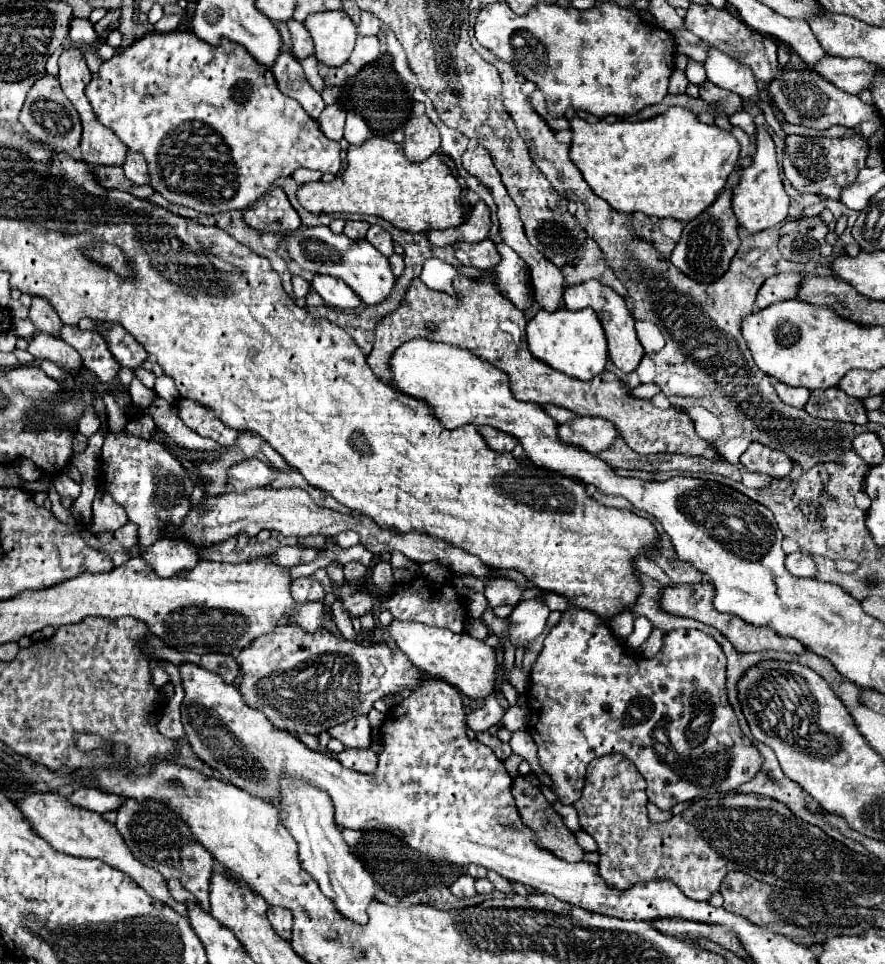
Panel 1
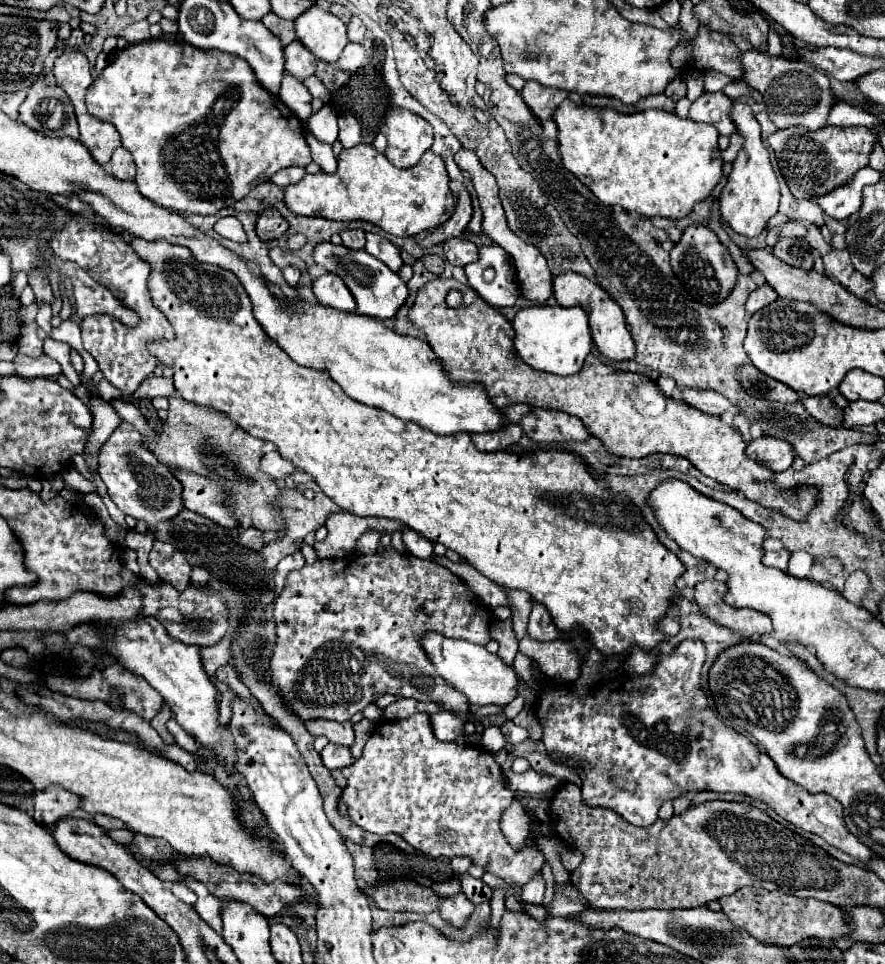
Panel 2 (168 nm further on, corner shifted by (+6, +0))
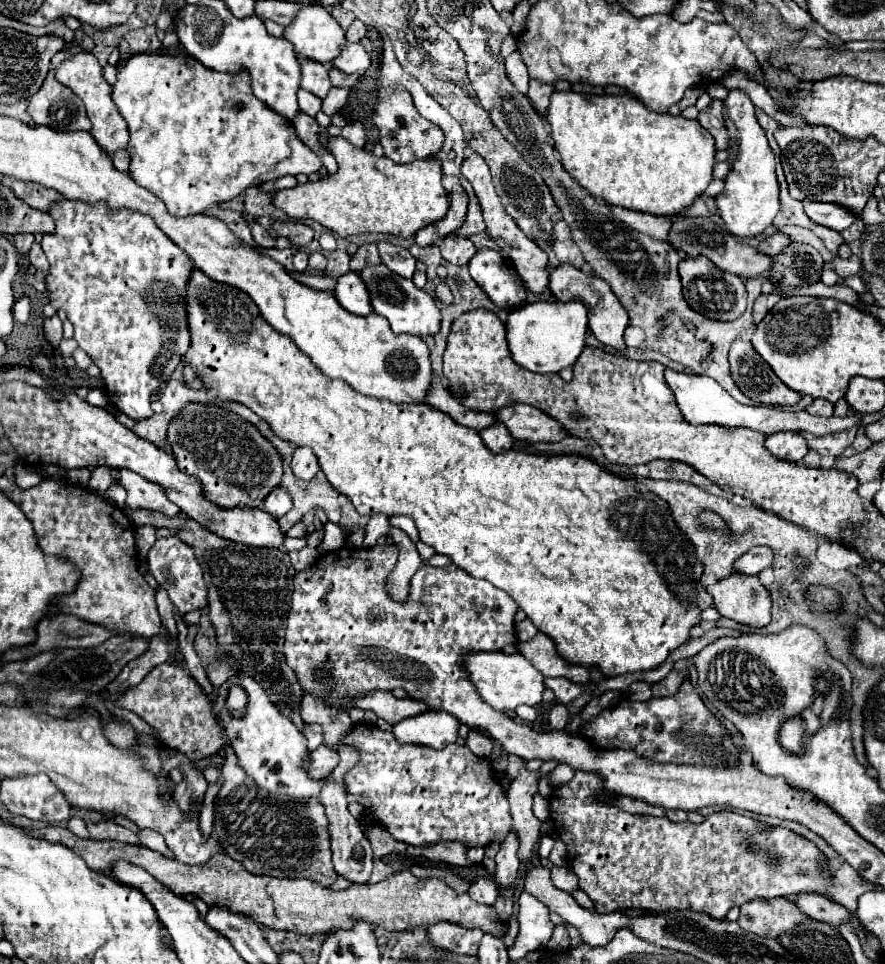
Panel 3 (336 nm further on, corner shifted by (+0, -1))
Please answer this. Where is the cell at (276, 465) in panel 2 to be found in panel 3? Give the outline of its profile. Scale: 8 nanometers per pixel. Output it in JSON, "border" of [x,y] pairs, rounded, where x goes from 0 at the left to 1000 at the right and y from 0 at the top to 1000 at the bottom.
{"border":[[[333,465],[331,477],[329,477],[329,488],[336,496],[340,498],[351,498],[360,490],[360,479],[354,467],[349,465]]]}

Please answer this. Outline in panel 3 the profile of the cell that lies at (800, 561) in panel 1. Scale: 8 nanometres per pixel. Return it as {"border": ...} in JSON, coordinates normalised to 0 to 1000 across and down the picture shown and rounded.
{"border":[[[855,566],[851,571],[846,571],[842,577],[837,577],[833,583],[831,583],[831,591],[835,591],[837,595],[858,595],[860,591],[869,589],[873,585],[873,571],[869,571],[867,566]]]}

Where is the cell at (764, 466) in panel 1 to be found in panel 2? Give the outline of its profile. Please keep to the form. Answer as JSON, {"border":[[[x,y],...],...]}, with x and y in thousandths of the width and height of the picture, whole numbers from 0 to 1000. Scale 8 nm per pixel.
{"border":[[[867,451],[849,457],[844,462],[844,472],[849,476],[858,478],[860,482],[873,487],[876,491],[892,487],[896,480],[896,474],[898,474],[898,470],[889,457],[867,453]]]}

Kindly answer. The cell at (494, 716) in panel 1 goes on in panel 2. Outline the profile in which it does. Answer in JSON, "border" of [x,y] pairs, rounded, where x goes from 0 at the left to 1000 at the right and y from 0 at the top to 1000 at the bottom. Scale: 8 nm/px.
{"border":[[[498,738],[498,740],[487,742],[487,756],[496,769],[512,769],[512,767],[521,765],[523,762],[521,760],[523,750],[525,750],[523,746],[514,744],[507,738]]]}

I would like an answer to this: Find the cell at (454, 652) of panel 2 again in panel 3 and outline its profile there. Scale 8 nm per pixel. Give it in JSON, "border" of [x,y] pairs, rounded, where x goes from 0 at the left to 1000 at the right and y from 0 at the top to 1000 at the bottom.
{"border":[[[532,676],[521,680],[521,695],[528,699],[530,707],[539,714],[541,722],[564,739],[577,739],[589,730],[607,732],[614,720],[614,699],[602,693],[602,689],[589,678],[571,676]]]}

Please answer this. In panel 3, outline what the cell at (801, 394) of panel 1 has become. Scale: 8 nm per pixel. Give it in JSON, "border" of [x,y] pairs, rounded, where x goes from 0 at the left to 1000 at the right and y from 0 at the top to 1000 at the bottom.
{"border":[[[833,353],[824,363],[826,390],[842,411],[853,419],[867,421],[898,421],[905,409],[892,405],[876,386],[853,367],[846,353]]]}

